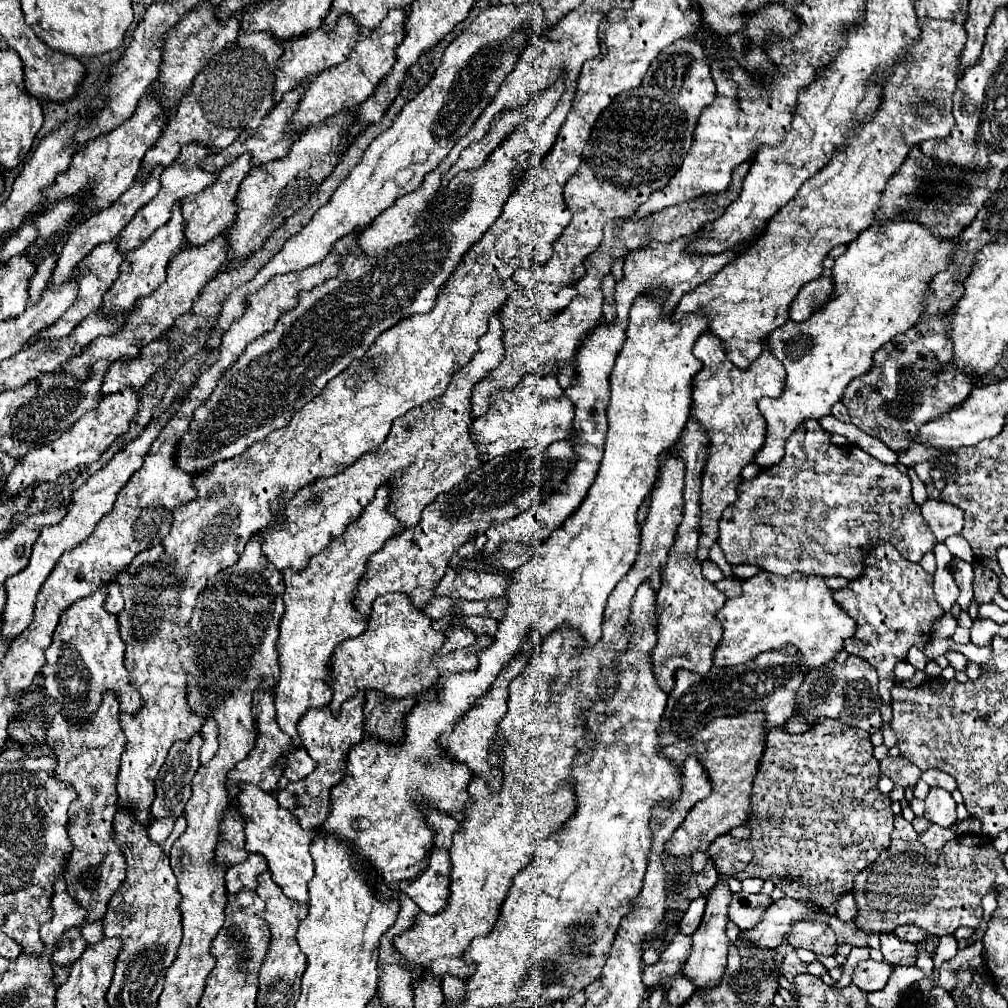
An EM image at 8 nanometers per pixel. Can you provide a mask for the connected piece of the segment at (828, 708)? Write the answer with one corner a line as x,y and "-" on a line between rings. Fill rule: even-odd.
848,656
844,664
832,662
818,670
808,672
800,688
798,714
804,714
810,724
816,724
822,718
838,718
848,726
862,728
872,734
882,726
882,716
880,716
882,704
884,702
880,700
880,694
878,694
878,676
872,664
864,662
858,656

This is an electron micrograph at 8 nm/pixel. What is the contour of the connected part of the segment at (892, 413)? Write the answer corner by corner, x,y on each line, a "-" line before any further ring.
952,312
930,316
908,332
894,336
874,354
872,370
854,378
842,396
852,424
882,440
896,454
906,454
906,450
916,444
914,438
922,424
944,416
944,412
964,402
972,388
982,384
980,376
966,376
968,372
960,372
952,364
954,348
948,336
948,332
952,332
950,322

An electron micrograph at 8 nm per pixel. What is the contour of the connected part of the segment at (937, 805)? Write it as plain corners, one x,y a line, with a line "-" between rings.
930,788
926,796
924,818
944,828
952,826
956,822
956,802
952,800
952,794
942,788

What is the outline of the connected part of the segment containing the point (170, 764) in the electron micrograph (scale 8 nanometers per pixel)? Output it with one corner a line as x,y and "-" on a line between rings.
196,732
192,738
188,740
180,740
176,744
172,744
168,758
164,762
164,766
158,772
156,778
156,798
152,802
150,814
154,816
154,820
166,818
166,816
180,816
184,812
186,802
190,800
190,782
196,774
196,768
200,768
200,748
202,748
204,740
200,736
200,732

